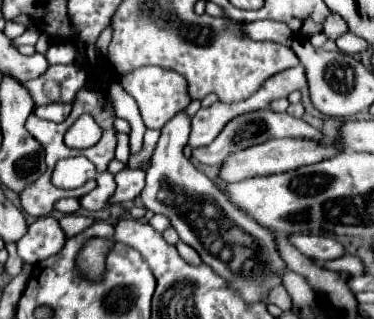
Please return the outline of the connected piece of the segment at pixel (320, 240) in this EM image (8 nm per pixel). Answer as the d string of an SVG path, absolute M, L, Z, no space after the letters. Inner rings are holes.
M299 233L289 235L287 241L305 257L313 261L327 261L327 259L337 259L345 251L335 239L323 234Z

